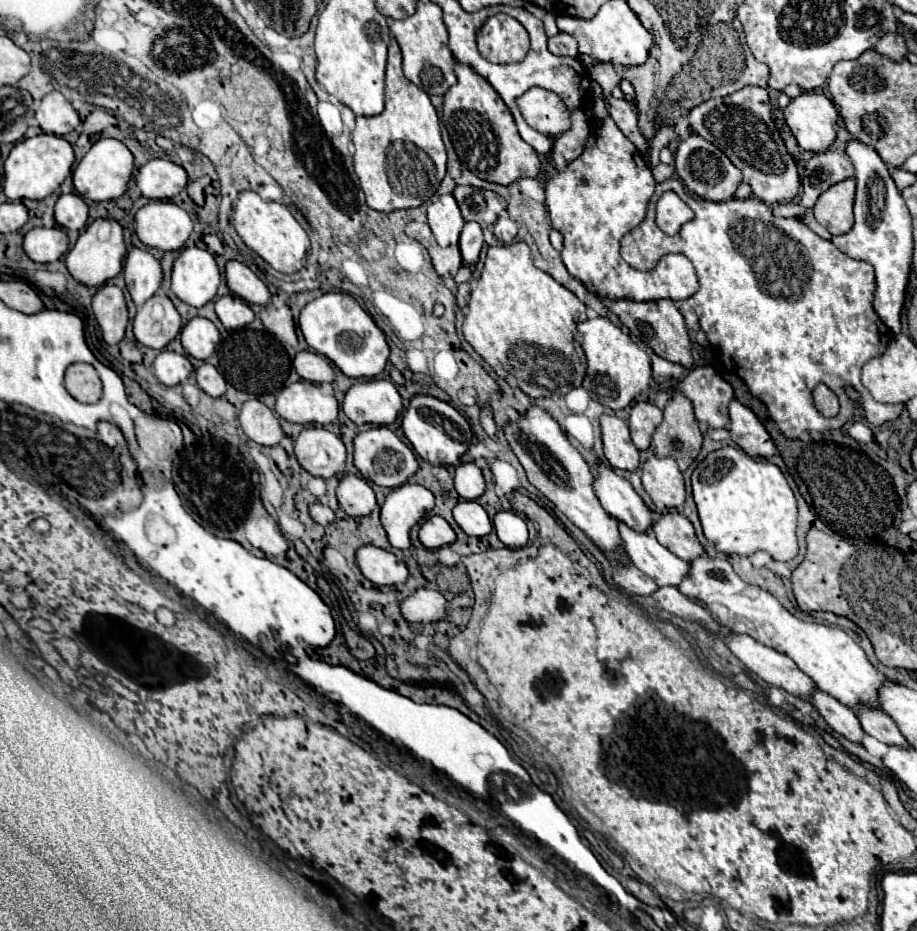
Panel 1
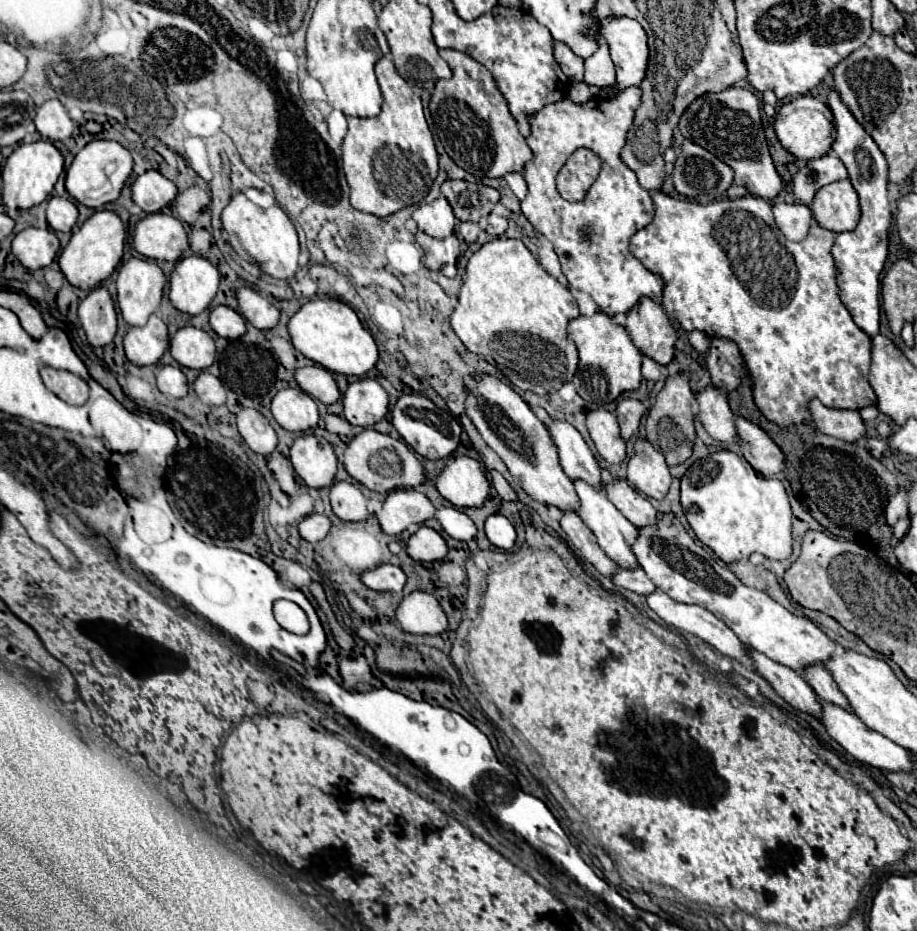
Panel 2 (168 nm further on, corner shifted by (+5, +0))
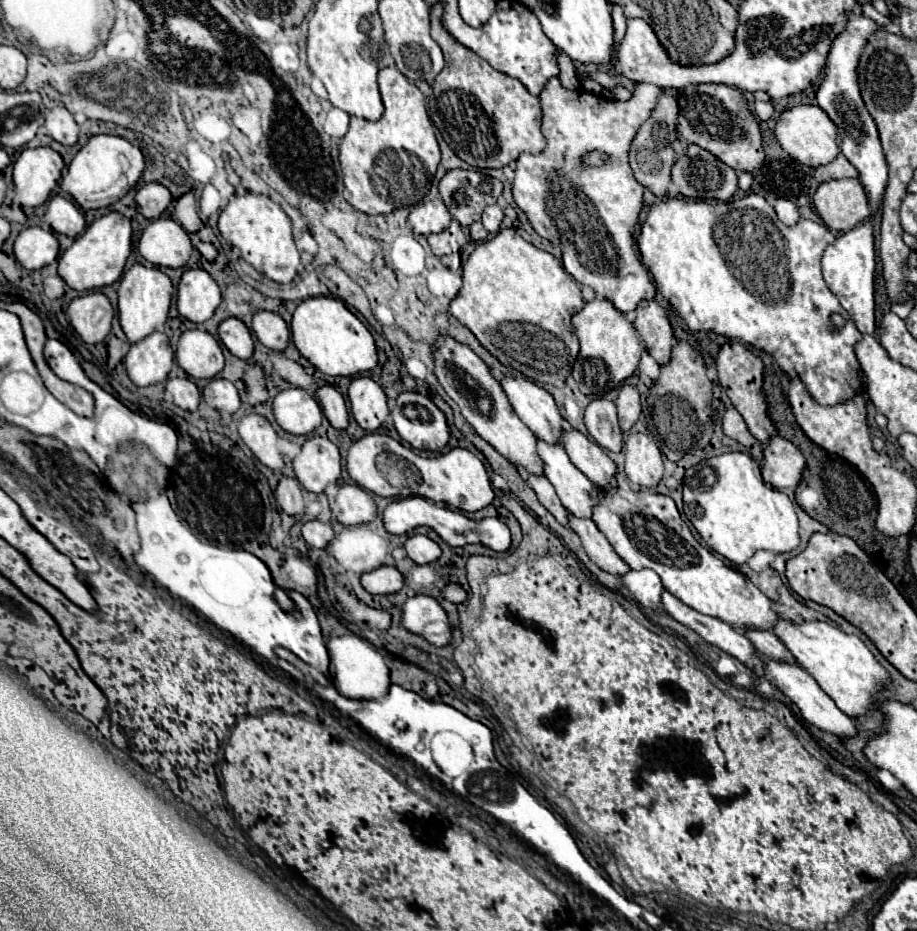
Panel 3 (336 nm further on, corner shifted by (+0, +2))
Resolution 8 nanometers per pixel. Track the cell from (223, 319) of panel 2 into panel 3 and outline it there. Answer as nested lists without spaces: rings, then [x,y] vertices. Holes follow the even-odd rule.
[[[228,318],[220,324],[218,328],[218,336],[224,342],[224,346],[240,360],[248,360],[252,356],[254,350],[254,342],[252,342],[252,334],[250,330],[244,326],[242,320],[238,318]]]

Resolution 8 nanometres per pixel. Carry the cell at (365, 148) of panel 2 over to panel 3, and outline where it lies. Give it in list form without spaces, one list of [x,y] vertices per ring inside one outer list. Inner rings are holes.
[[[396,66],[382,68],[378,72],[378,88],[384,102],[384,114],[378,122],[368,122],[352,116],[350,128],[340,142],[340,168],[344,174],[344,198],[364,214],[386,214],[402,206],[418,204],[430,190],[430,178],[440,164],[440,148],[434,136],[432,120],[426,112],[424,94],[408,82]]]

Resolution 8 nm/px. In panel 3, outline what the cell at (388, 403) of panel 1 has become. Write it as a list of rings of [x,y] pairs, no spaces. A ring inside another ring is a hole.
[[[356,378],[348,386],[348,400],[352,416],[364,430],[378,430],[388,418],[388,404],[384,390],[372,378]]]

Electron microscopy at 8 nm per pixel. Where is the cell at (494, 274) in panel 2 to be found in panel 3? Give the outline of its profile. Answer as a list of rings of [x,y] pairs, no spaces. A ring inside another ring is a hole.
[[[504,228],[504,230],[500,230],[494,238],[486,240],[486,242],[480,242],[480,244],[474,248],[474,252],[470,254],[470,258],[466,260],[466,264],[464,264],[464,284],[462,284],[458,296],[450,302],[450,314],[452,314],[460,324],[464,324],[492,356],[496,356],[504,366],[508,366],[508,368],[514,370],[516,374],[522,374],[524,378],[528,378],[528,380],[532,380],[532,382],[536,382],[536,384],[556,384],[558,380],[566,380],[566,376],[570,374],[572,364],[574,364],[574,360],[576,360],[576,356],[578,356],[580,346],[578,346],[578,338],[576,338],[576,334],[574,334],[574,328],[572,328],[572,322],[570,322],[570,320],[572,320],[572,316],[574,316],[582,306],[584,306],[584,300],[582,300],[580,288],[578,288],[578,284],[568,276],[568,272],[564,270],[562,262],[556,260],[550,252],[544,252],[544,250],[532,246],[530,242],[526,242],[514,228]]]

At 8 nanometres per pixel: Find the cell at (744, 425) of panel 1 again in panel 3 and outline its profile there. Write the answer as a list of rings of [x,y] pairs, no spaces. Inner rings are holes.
[[[776,436],[764,448],[762,476],[776,490],[796,490],[802,478],[806,460],[802,452],[788,440]]]

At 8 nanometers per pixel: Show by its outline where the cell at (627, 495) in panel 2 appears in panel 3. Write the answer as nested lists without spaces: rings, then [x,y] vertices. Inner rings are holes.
[[[564,426],[562,436],[558,438],[558,444],[566,450],[570,456],[570,462],[584,472],[596,486],[616,486],[616,464],[606,456],[606,452],[596,446],[592,440],[588,440],[578,430]]]

